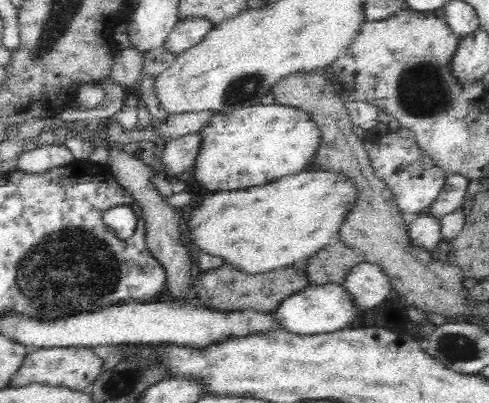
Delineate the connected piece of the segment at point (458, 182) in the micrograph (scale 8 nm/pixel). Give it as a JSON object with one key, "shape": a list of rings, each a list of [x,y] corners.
{"shape":[[[448,174],[444,183],[444,189],[436,197],[436,201],[430,205],[427,210],[434,216],[442,217],[447,213],[452,213],[455,209],[460,208],[468,191],[470,180],[462,174]]]}

